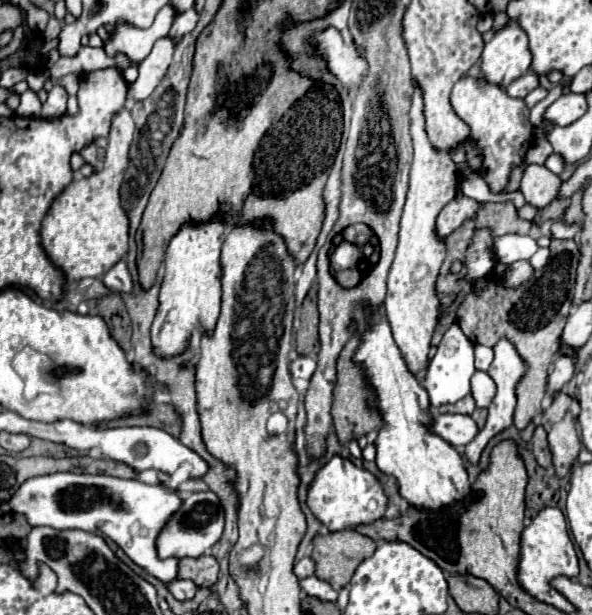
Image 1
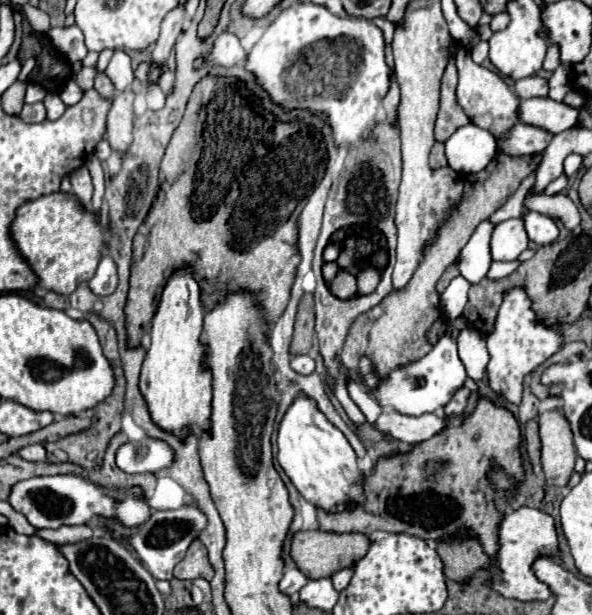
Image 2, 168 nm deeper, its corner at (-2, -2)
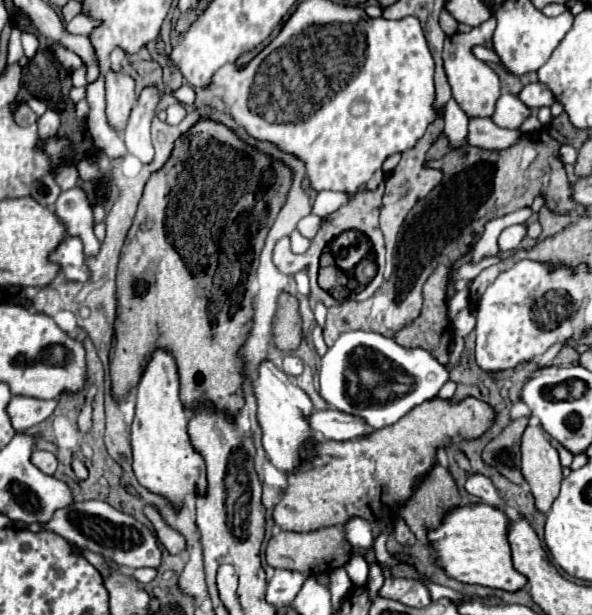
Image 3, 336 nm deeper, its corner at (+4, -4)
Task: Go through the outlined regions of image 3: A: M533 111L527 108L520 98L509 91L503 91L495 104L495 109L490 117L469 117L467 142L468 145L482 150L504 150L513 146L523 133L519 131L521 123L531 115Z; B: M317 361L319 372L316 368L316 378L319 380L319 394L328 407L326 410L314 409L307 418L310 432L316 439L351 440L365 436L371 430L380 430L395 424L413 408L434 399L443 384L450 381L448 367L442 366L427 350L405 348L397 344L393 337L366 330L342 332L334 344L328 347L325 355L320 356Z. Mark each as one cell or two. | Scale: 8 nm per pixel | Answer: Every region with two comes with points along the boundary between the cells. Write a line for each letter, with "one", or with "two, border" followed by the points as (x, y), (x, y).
A: two, border (490, 116), (490, 119), (500, 127), (518, 129)
B: two, border (328, 407), (358, 417), (370, 430)

